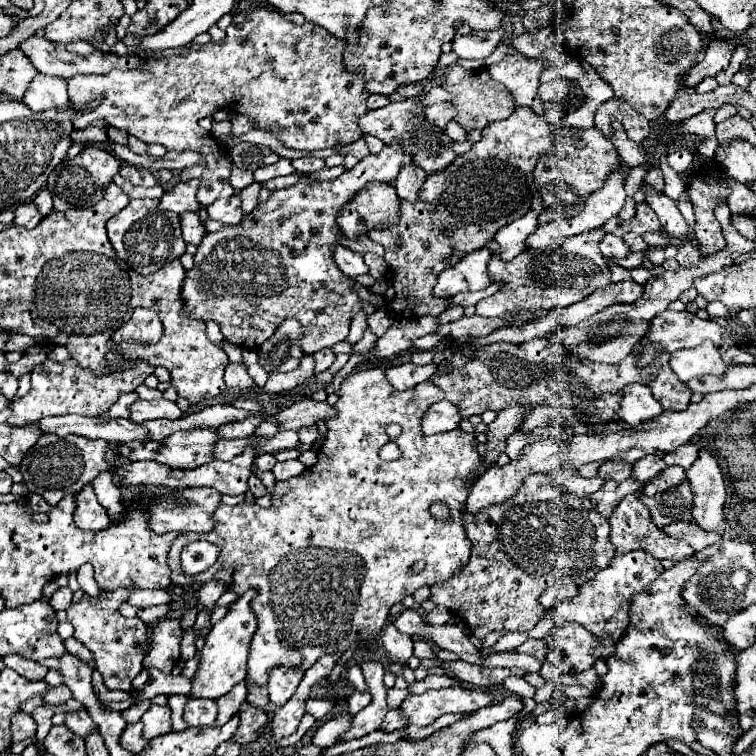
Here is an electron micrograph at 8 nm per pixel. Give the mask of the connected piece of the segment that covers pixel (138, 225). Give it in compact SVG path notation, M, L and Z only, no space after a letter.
M130 200L130 204L112 216L106 222L108 238L118 254L132 270L138 274L152 274L166 266L172 258L180 258L186 252L186 244L182 240L182 230L180 230L180 218L172 212L164 212L158 208L160 200Z

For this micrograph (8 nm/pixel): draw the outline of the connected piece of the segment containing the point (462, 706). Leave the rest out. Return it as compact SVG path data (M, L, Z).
M460 686L426 690L424 694L410 694L400 704L404 714L410 718L410 724L420 727L430 725L446 713L464 714L491 705L502 694L496 690L468 690Z

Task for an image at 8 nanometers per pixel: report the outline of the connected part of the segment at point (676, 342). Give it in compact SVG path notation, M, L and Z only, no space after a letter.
M664 310L662 314L658 314L658 318L654 318L650 322L650 334L646 334L646 342L638 342L638 366L646 366L648 362L652 362L660 352L676 352L680 348L694 348L698 344L702 344L704 340L712 340L716 346L720 346L722 338L736 338L736 332L732 326L720 326L718 322L710 322L710 320L700 320L698 316L688 316L688 312L670 312Z

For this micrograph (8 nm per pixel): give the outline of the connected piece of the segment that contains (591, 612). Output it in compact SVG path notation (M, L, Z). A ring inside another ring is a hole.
M632 550L626 554L618 554L614 562L606 570L600 570L590 582L580 586L580 592L572 600L564 600L558 604L558 612L564 620L574 620L588 628L594 636L600 638L602 646L600 650L594 650L596 658L608 658L614 654L614 646L620 640L620 636L626 632L628 626L628 608L630 598L636 592L642 592L650 582L654 582L662 574L662 564L652 554L644 550Z

